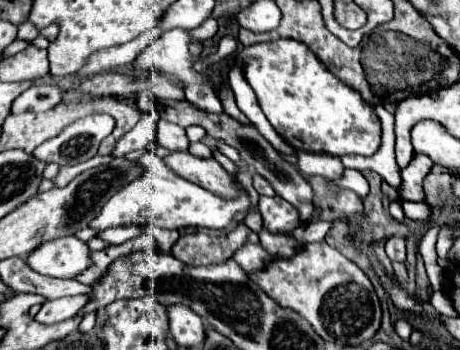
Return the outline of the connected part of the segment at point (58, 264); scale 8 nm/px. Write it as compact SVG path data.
M63 236L59 240L47 240L27 256L27 264L43 274L53 278L73 278L75 274L83 272L89 260L89 248L75 236Z

